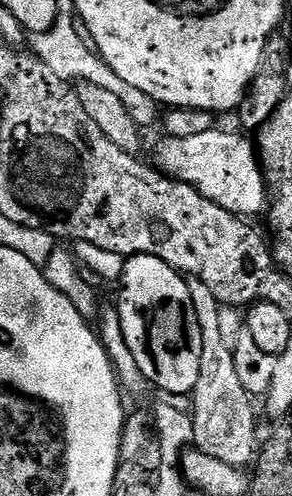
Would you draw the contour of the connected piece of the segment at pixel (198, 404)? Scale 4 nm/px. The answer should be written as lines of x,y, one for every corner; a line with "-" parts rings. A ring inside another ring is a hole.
189,278
188,284
195,316
203,332
203,356
199,360
199,384
195,384
191,395
191,401
193,401
192,445
207,456
215,456
215,460
223,460
223,464
242,468
252,467
259,450
257,418
253,415
254,399
243,388
243,383
239,380
239,372
235,372
233,351
223,342
222,333
219,332
222,305
215,300
215,296
211,296
211,288
207,288
203,280

